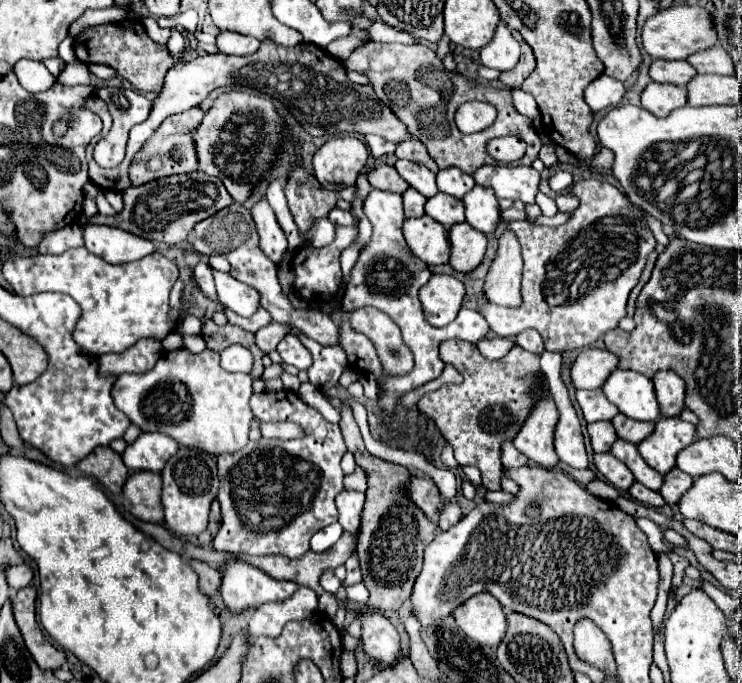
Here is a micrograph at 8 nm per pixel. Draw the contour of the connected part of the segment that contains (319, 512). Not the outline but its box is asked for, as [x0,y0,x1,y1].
[212,390,346,558]

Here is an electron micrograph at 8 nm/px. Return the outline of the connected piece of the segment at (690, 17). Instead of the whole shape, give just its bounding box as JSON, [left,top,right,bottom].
[642,4,718,60]

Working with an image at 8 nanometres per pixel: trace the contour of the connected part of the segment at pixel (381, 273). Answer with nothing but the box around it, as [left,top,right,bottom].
[340,190,490,416]

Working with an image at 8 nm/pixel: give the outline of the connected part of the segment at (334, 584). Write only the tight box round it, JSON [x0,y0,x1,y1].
[320,570,340,594]

